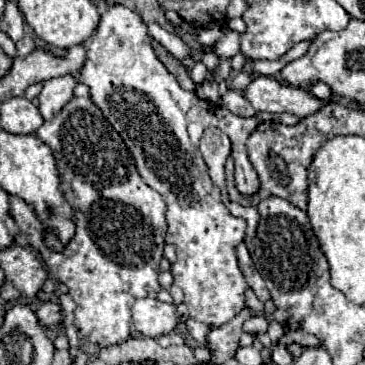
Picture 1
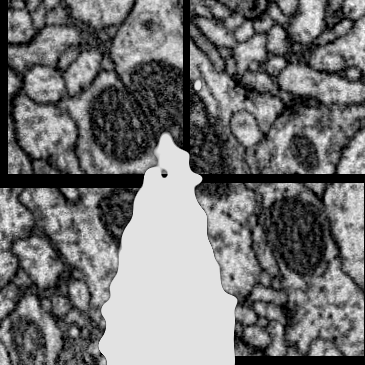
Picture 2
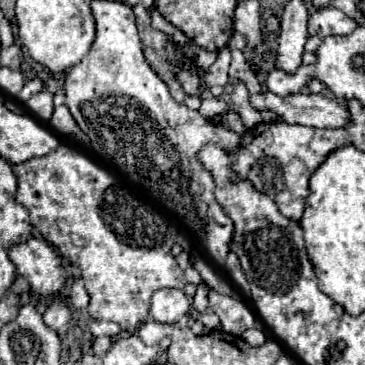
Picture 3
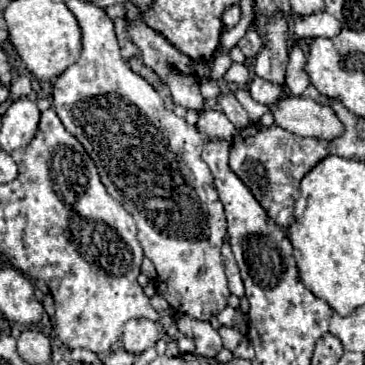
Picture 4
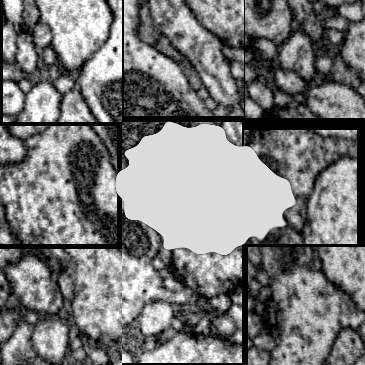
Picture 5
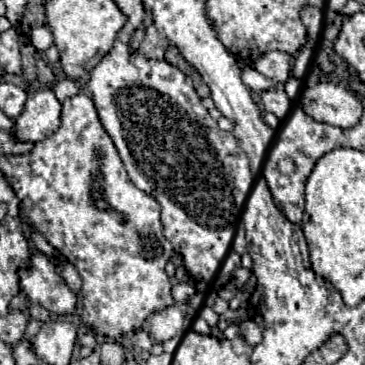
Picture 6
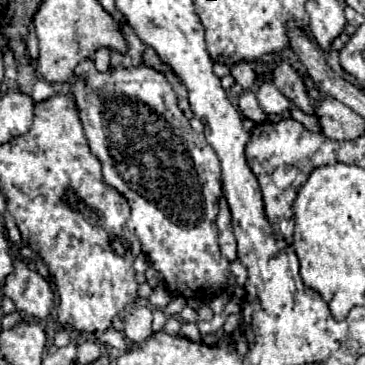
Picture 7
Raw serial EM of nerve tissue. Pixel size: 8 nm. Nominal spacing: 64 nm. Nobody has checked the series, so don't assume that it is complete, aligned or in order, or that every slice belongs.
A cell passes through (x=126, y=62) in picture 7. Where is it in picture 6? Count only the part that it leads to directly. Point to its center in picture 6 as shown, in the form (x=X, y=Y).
(x=155, y=45)

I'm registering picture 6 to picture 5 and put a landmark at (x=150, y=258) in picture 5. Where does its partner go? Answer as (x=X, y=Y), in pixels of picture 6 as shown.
(x=162, y=265)

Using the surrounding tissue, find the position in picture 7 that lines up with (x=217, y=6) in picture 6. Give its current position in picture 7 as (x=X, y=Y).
(x=197, y=8)

